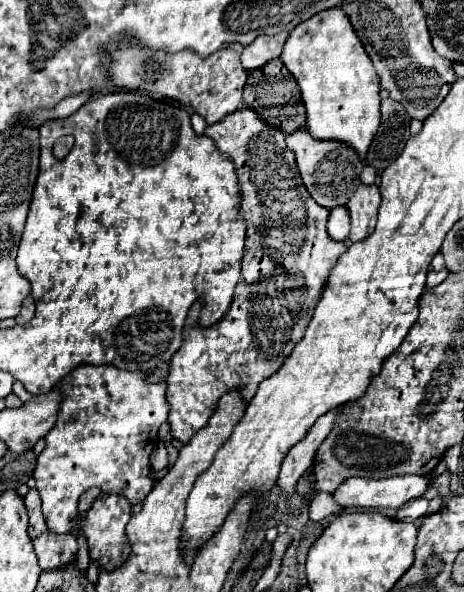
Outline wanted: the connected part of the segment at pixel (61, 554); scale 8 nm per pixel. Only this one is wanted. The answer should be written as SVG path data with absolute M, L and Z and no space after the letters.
M46 531L38 539L34 539L34 547L42 569L58 569L74 561L78 553L78 543L74 533L56 535L52 531Z

